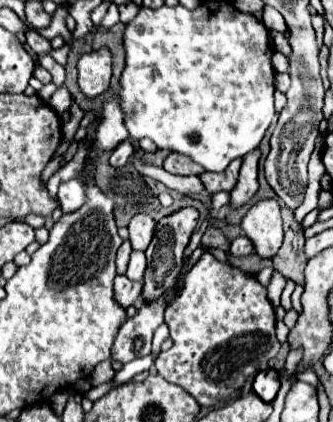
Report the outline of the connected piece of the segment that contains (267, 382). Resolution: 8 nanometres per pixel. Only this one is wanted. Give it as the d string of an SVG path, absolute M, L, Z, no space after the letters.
M265 369L259 371L253 383L253 391L267 403L271 403L279 391L281 383L279 383L279 373L275 369Z

